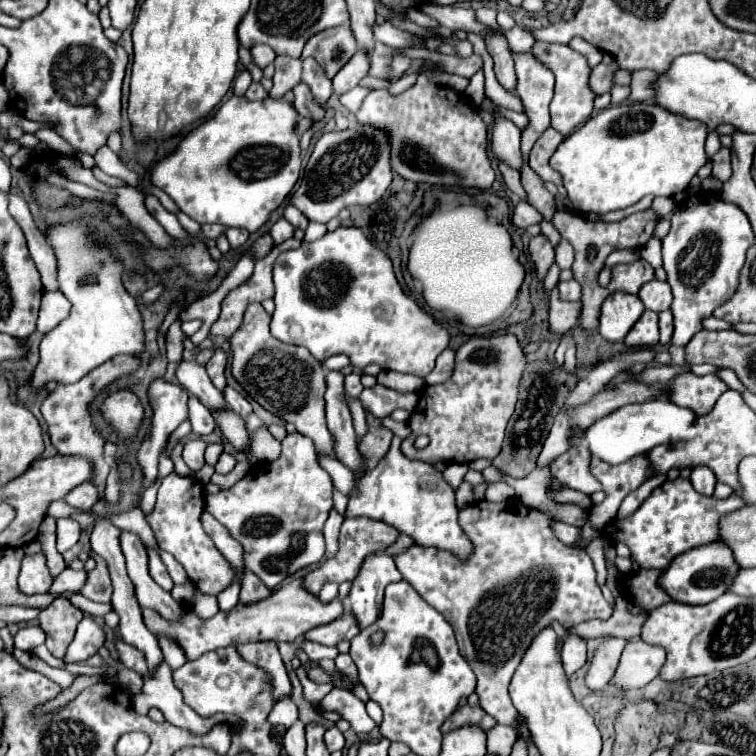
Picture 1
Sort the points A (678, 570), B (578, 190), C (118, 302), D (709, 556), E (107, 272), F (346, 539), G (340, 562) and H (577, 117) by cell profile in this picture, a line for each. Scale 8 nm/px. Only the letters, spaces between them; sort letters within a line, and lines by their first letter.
A D
B
C E
F G
H

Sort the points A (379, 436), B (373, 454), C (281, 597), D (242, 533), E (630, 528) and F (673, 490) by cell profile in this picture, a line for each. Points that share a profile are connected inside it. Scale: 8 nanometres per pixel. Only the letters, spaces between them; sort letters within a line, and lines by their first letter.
A B
C
D
E F

